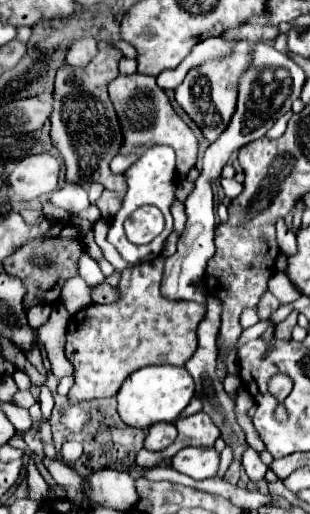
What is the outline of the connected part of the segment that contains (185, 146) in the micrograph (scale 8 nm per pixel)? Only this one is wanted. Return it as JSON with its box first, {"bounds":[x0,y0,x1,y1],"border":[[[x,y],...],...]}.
{"bounds":[108,74,198,174],"border":[[[132,74],[132,76],[118,76],[108,84],[110,100],[114,102],[114,108],[120,116],[120,124],[124,126],[124,152],[128,154],[140,144],[156,142],[166,144],[176,150],[178,156],[178,172],[188,174],[188,170],[196,164],[198,156],[198,140],[194,132],[186,126],[186,122],[176,114],[172,108],[168,96],[162,88],[158,88],[156,78],[144,76],[144,74]]]}

